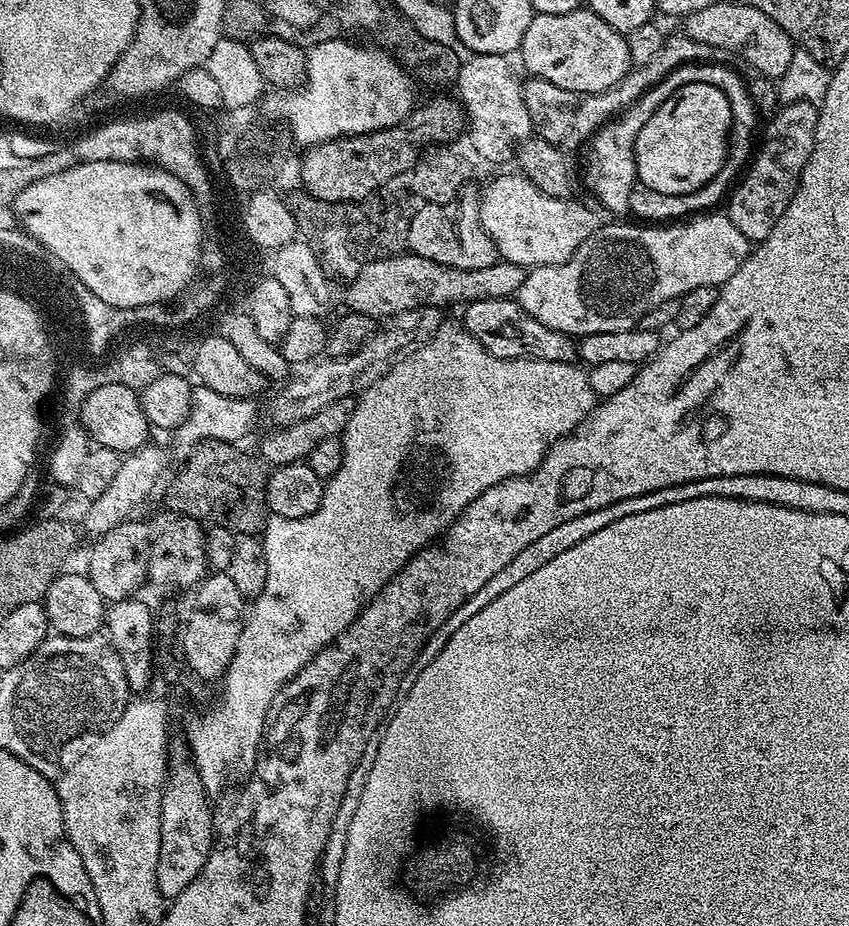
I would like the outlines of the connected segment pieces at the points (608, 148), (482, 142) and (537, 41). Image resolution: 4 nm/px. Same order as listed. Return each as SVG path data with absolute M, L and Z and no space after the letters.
M625 112L607 120L603 126L596 129L587 145L588 153L584 156L582 164L582 184L596 195L596 200L608 212L613 212L613 217L624 218L629 215L628 203L633 188L637 187L636 155L634 146L638 142L638 134L642 128L632 128L628 120L636 120L636 116L628 116Z
M475 53L460 65L456 90L465 108L471 149L488 156L496 166L513 159L515 149L533 135L524 87L508 56Z
M577 10L570 14L536 14L518 49L531 75L562 87L569 94L601 92L617 84L633 67L625 33L614 30L598 14Z

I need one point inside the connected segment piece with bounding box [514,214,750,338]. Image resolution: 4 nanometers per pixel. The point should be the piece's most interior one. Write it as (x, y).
(623, 271)

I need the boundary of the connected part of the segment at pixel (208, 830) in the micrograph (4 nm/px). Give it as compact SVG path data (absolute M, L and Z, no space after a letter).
M173 743L168 754L168 778L164 781L164 793L160 803L160 849L156 867L156 885L161 897L170 902L194 878L200 876L206 858L214 843L214 820L208 805L209 793L204 791L204 780L196 767L189 745Z

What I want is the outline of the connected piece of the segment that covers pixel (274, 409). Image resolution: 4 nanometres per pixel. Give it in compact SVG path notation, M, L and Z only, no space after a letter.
M415 308L402 310L402 314L394 314L383 321L384 324L375 329L365 340L362 347L349 356L333 356L320 358L307 369L304 380L289 379L284 388L268 404L268 416L273 425L281 426L296 423L321 410L324 406L339 400L359 397L371 384L378 382L387 372L410 352L428 344L442 327L441 309Z

